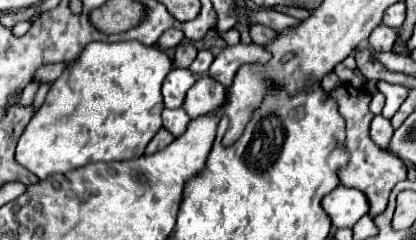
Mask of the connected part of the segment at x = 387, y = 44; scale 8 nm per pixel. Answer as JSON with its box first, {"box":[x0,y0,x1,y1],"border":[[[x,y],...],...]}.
{"box":[368,25,398,51],"border":[[[378,25],[378,29],[374,29],[374,33],[368,37],[368,43],[374,51],[392,51],[396,37],[398,37],[398,33],[392,27]]]}

